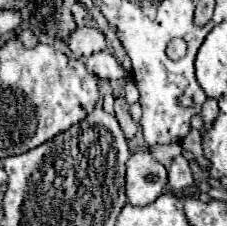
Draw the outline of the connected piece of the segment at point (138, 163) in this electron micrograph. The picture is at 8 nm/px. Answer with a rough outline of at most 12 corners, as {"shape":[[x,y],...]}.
{"shape":[[148,152],[126,162],[126,196],[146,206],[164,194],[166,168]]}

